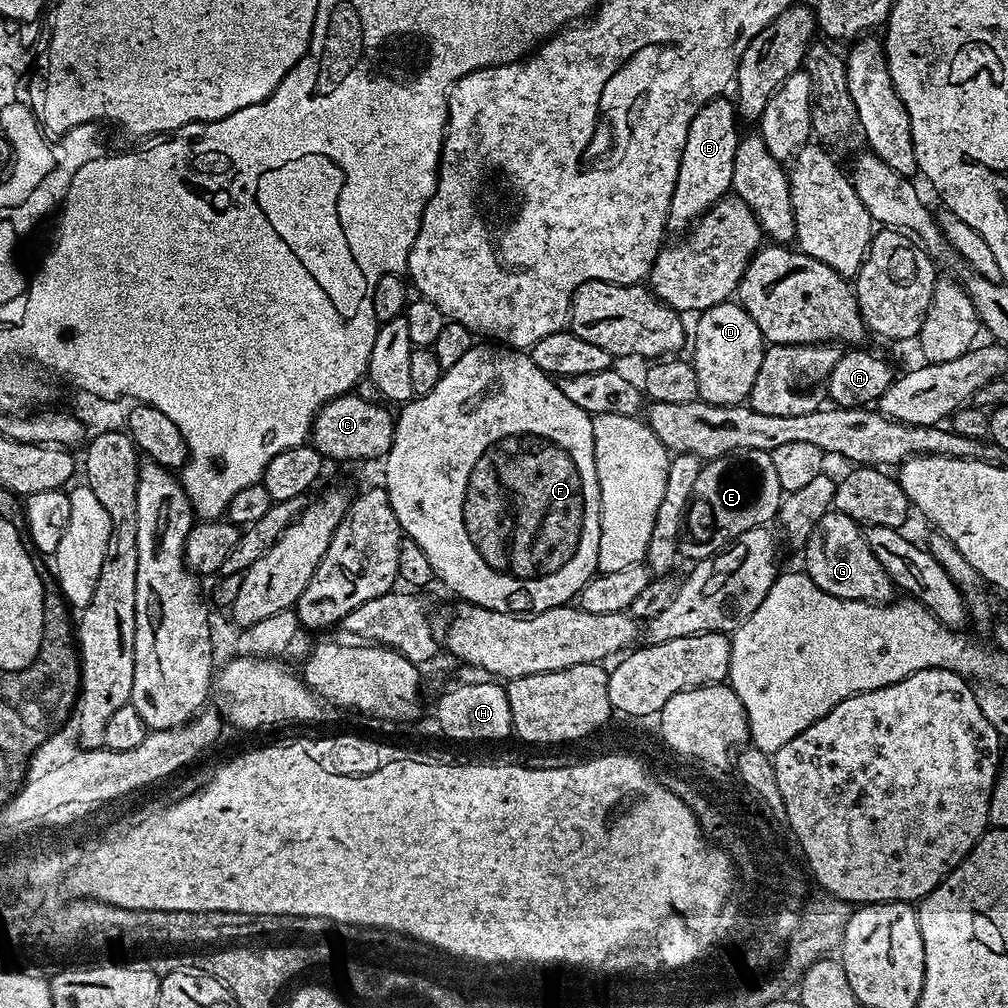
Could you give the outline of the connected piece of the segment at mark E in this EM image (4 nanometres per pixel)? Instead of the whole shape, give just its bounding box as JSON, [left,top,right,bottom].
[680,448,781,562]

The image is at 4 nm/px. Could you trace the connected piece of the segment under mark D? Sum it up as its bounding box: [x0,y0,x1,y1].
[690,302,766,404]

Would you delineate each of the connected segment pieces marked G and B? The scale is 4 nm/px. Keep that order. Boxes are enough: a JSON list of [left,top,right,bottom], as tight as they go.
[[802,510,894,602],[668,99,742,234]]

